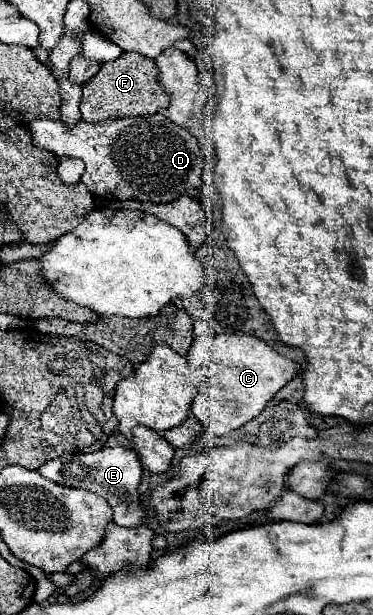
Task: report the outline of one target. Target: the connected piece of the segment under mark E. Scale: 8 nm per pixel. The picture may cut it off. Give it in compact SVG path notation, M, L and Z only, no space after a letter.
M105 447L95 453L71 453L69 457L57 457L49 463L45 463L39 473L47 477L53 483L59 483L63 487L77 487L85 491L93 491L107 499L107 503L113 509L115 523L121 527L137 527L145 523L147 511L141 505L139 495L139 483L143 475L143 467L135 455L133 449L125 447Z

